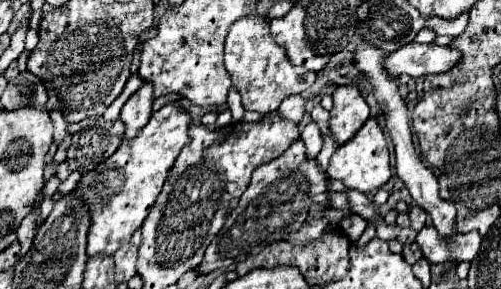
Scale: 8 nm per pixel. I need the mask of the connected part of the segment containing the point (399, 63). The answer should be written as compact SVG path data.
M408 43L386 57L386 69L394 77L402 73L408 73L410 77L426 77L450 71L460 63L460 59L462 53L454 47L440 47L436 43Z

